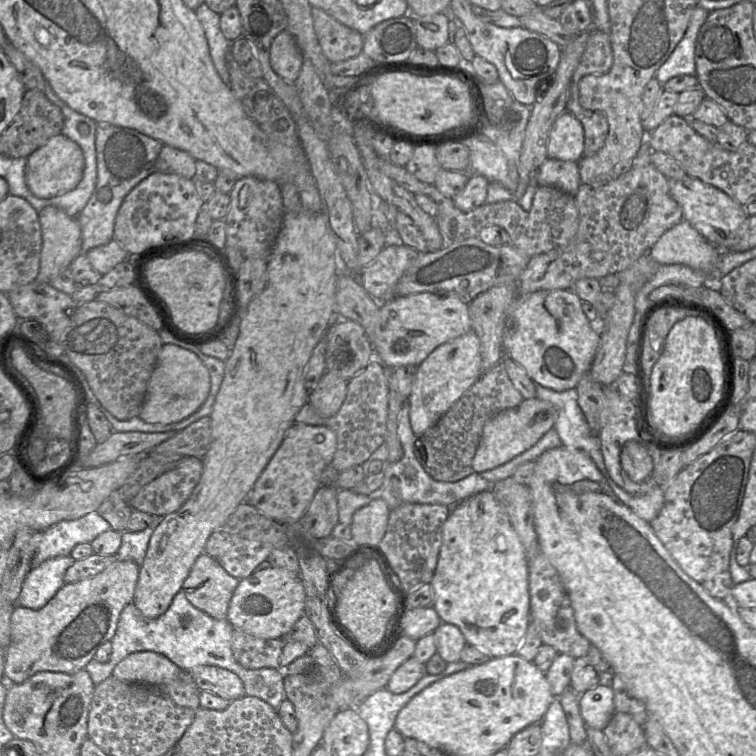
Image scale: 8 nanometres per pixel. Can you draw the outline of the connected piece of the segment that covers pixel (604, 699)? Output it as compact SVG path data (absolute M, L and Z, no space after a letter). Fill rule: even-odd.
M600 684L579 695L581 716L588 727L605 729L615 712L613 699L612 688Z

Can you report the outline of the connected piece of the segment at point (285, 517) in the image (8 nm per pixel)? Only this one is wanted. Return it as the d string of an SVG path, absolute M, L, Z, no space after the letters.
M294 422L250 490L248 502L279 523L299 521L319 489L322 472L330 465L336 448L337 437L329 427Z

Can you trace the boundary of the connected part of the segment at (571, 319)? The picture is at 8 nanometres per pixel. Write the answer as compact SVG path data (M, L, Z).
M571 289L539 290L517 296L508 309L503 349L536 383L554 391L575 388L587 373L600 344L600 335Z

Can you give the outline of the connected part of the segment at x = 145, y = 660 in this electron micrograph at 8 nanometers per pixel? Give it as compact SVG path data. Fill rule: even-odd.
M139 651L134 652L126 656L122 661L120 661L113 669L112 675L116 679L121 681L131 682L131 683L144 683L150 686L162 686L169 682L174 681L181 672L189 672L183 671L179 666L169 660L166 656L153 652L153 651Z

